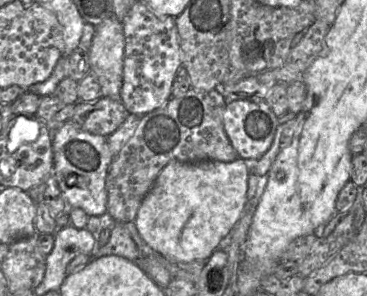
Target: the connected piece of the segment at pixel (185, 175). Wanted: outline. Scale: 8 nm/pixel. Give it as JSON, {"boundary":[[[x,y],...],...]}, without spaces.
{"boundary":[[[241,158],[232,162],[168,162],[138,208],[134,223],[139,235],[165,258],[181,262],[207,260],[242,214],[249,174]]]}

